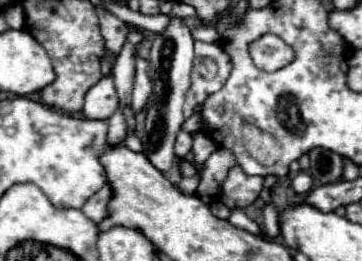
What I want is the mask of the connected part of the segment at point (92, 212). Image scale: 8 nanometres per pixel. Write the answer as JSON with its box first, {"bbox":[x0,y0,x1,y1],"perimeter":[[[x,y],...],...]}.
{"bbox":[81,184,111,224],"perimeter":[[[105,184],[97,194],[93,194],[93,196],[85,202],[85,206],[81,208],[81,212],[83,212],[87,218],[91,218],[95,224],[99,224],[99,222],[105,218],[105,214],[107,214],[107,202],[109,202],[109,198],[111,198],[111,190],[109,190],[109,186]]]}

